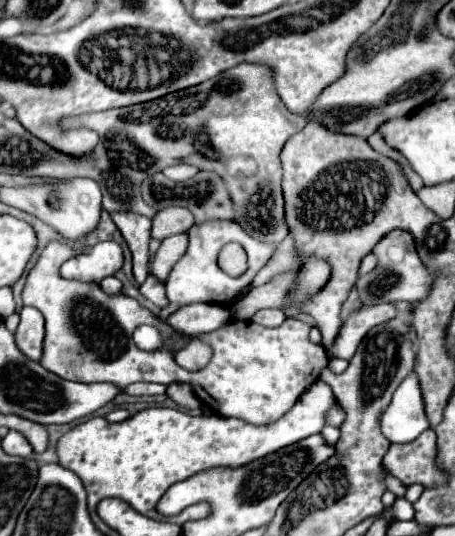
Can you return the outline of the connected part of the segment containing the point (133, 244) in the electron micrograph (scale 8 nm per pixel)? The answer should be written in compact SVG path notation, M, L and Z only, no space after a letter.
M112 213L112 221L116 223L116 227L120 229L122 237L126 239L132 257L134 257L134 277L136 283L142 285L146 281L146 277L150 275L148 263L148 243L150 243L150 227L152 221L144 215L138 213Z

